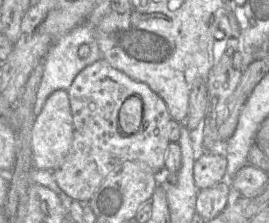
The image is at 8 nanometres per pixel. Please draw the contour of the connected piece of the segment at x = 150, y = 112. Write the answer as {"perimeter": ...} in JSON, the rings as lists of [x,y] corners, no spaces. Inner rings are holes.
{"perimeter":[[[101,58],[84,68],[75,77],[67,92],[73,117],[73,139],[63,163],[53,171],[56,183],[66,195],[79,202],[89,201],[106,177],[125,162],[144,162],[154,172],[159,172],[165,166],[166,152],[170,144],[169,124],[172,117],[164,100],[146,83],[130,78]],[[132,96],[138,96],[142,100],[142,122],[137,132],[125,134],[119,125],[119,111],[122,104]]]}

